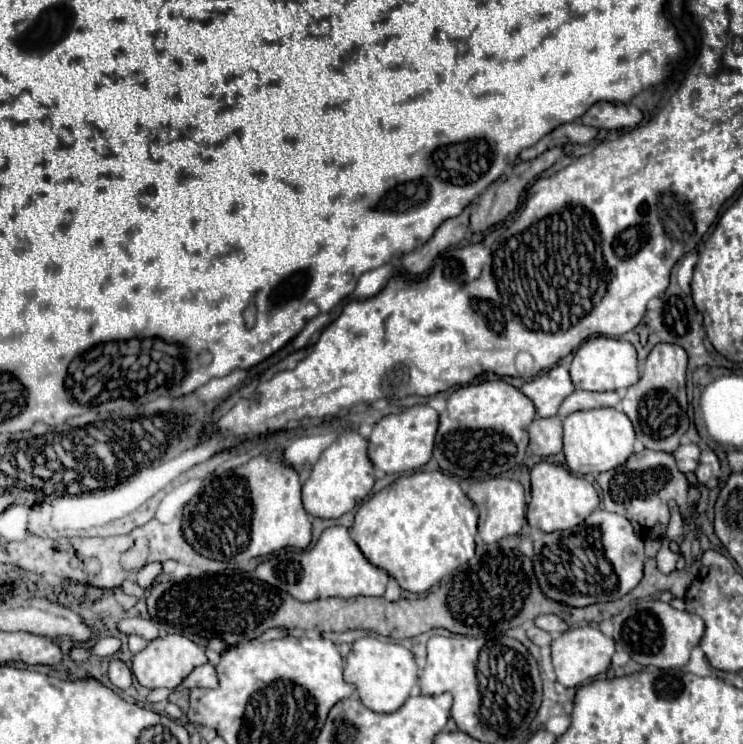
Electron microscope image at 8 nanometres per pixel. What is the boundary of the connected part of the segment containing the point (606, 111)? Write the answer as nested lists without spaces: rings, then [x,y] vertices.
[[[596,102],[584,116],[582,122],[594,128],[634,128],[642,122],[642,112],[634,104],[610,104],[610,102]]]

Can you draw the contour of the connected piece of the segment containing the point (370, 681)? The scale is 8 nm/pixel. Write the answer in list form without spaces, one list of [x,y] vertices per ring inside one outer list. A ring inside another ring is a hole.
[[[374,636],[358,638],[352,644],[352,650],[346,658],[344,680],[356,686],[362,704],[374,712],[398,710],[410,696],[410,690],[416,684],[416,678],[418,678],[418,666],[414,662],[414,654],[400,644],[382,642]]]

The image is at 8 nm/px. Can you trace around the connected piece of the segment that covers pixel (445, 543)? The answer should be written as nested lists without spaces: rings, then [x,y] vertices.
[[[412,472],[362,502],[352,526],[364,556],[394,576],[402,590],[422,594],[474,556],[478,506],[462,492],[458,476]]]

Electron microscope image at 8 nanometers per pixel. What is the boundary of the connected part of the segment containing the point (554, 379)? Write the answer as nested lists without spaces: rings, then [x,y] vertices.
[[[558,364],[546,374],[526,382],[522,386],[522,392],[534,402],[536,412],[546,418],[558,414],[558,406],[562,404],[562,400],[570,396],[570,392],[574,392],[574,384],[570,380],[568,370]]]

